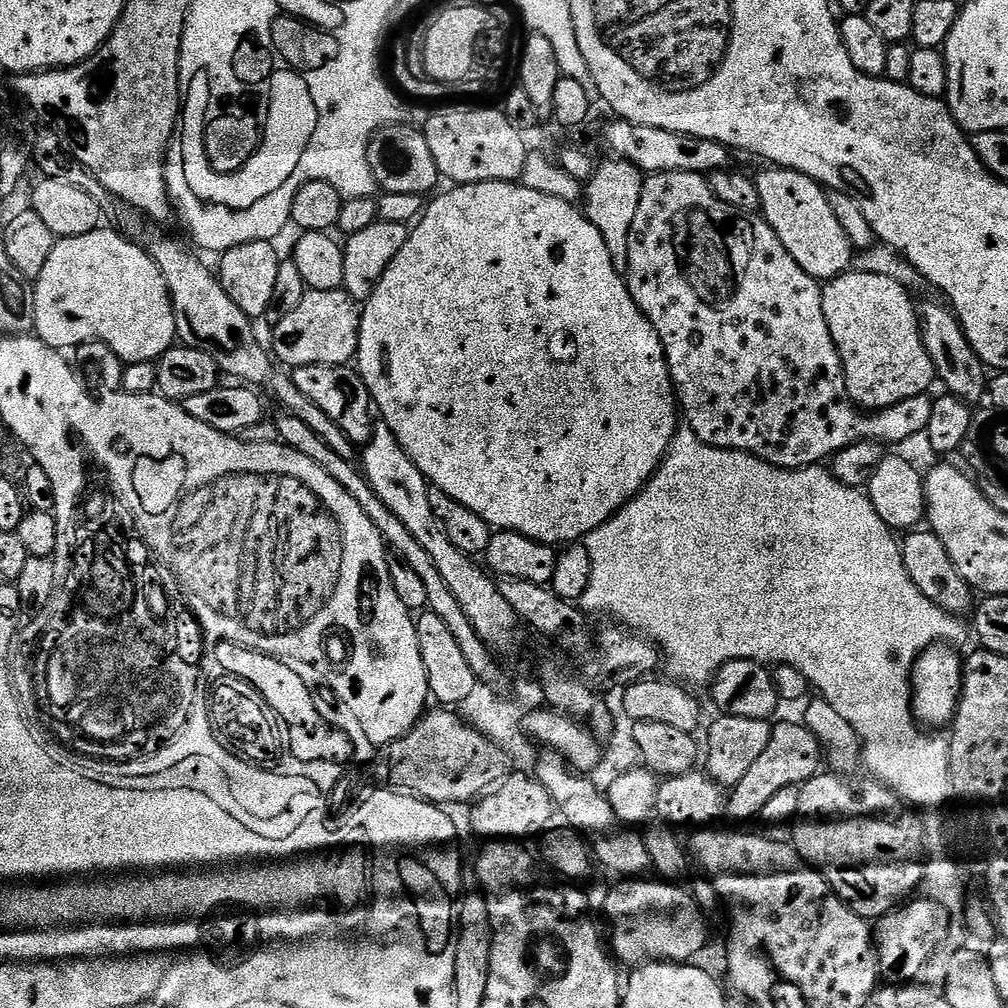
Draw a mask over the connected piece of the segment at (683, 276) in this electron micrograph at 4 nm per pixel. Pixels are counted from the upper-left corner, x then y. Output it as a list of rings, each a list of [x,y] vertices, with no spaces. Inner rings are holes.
[[[653,172],[642,186],[642,202],[638,202],[638,214],[634,214],[634,226],[630,226],[630,258],[626,283],[634,302],[642,314],[654,326],[658,338],[664,347],[664,361],[668,363],[668,372],[672,376],[672,387],[676,389],[682,416],[687,427],[715,448],[733,448],[736,452],[748,452],[751,456],[773,464],[779,468],[810,468],[832,458],[851,444],[860,440],[878,440],[885,446],[897,446],[906,438],[919,432],[927,432],[930,422],[930,410],[933,397],[925,394],[906,398],[889,408],[864,411],[853,404],[848,396],[848,387],[844,377],[844,363],[836,349],[826,314],[822,310],[822,288],[817,280],[782,246],[775,230],[760,214],[745,214],[731,208],[712,189],[709,177],[698,172]]]

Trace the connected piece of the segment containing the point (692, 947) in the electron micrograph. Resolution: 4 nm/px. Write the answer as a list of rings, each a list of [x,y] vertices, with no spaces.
[[[701,876],[692,886],[692,894],[686,889],[680,888],[676,882],[657,882],[649,878],[636,878],[631,882],[620,882],[612,893],[606,896],[606,913],[612,923],[612,940],[610,936],[610,948],[615,959],[621,965],[632,964],[639,966],[653,962],[688,962],[696,956],[708,944],[708,924],[704,921],[704,912],[708,916],[716,916],[722,907],[722,901],[716,895],[716,887],[710,878]]]

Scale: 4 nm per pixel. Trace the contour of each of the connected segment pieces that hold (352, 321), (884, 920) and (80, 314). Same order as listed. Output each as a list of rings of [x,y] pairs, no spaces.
[[[308,290],[298,306],[272,328],[271,351],[289,369],[315,364],[343,364],[355,361],[360,341],[360,313],[357,301],[339,290]]]
[[[909,899],[895,907],[885,916],[879,917],[874,924],[876,953],[880,963],[880,974],[885,981],[904,986],[915,981],[924,971],[926,962],[940,949],[948,933],[948,917],[930,899]]]
[[[107,227],[96,228],[90,234],[78,234],[78,238],[57,239],[50,258],[46,258],[42,266],[42,274],[34,280],[35,335],[57,350],[74,350],[79,344],[99,340],[110,346],[125,364],[159,361],[178,340],[168,287],[158,266],[139,246]]]

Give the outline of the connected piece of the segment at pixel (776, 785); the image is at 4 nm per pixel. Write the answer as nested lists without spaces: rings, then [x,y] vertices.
[[[804,723],[796,724],[772,724],[770,742],[766,742],[766,750],[754,761],[754,766],[746,770],[742,782],[738,782],[726,796],[726,816],[732,820],[756,820],[759,817],[762,806],[778,794],[786,786],[805,784],[809,778],[817,775],[825,763],[826,753],[818,738],[808,729]]]

